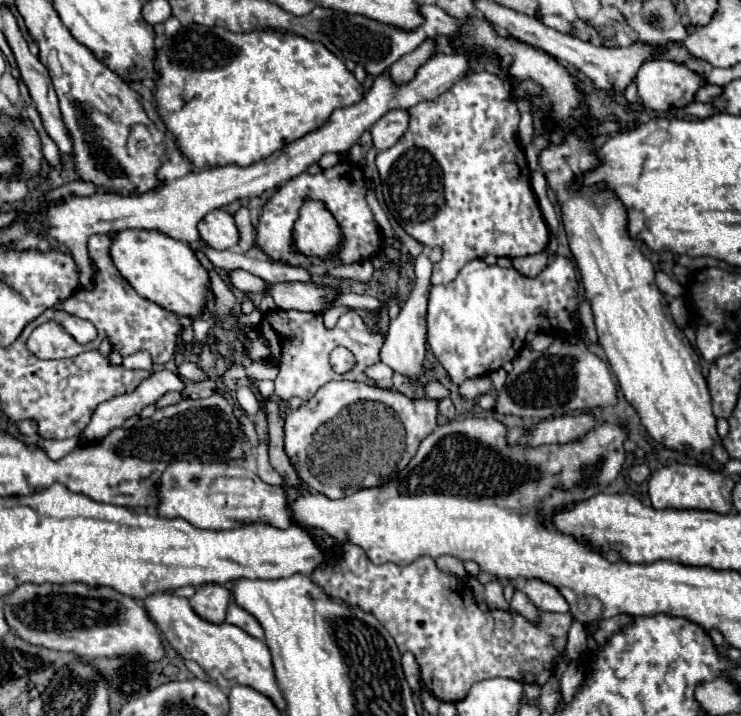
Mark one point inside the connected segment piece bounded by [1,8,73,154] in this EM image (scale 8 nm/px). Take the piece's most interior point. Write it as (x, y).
(35, 75)

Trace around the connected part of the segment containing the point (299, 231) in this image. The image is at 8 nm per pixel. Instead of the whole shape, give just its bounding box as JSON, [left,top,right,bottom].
[293,200,341,258]

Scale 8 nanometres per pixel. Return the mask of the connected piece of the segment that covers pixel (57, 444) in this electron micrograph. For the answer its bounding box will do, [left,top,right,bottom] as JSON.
[33,436,79,460]

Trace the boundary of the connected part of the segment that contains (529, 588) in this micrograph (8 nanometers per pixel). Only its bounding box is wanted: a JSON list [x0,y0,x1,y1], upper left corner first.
[523,580,569,612]

